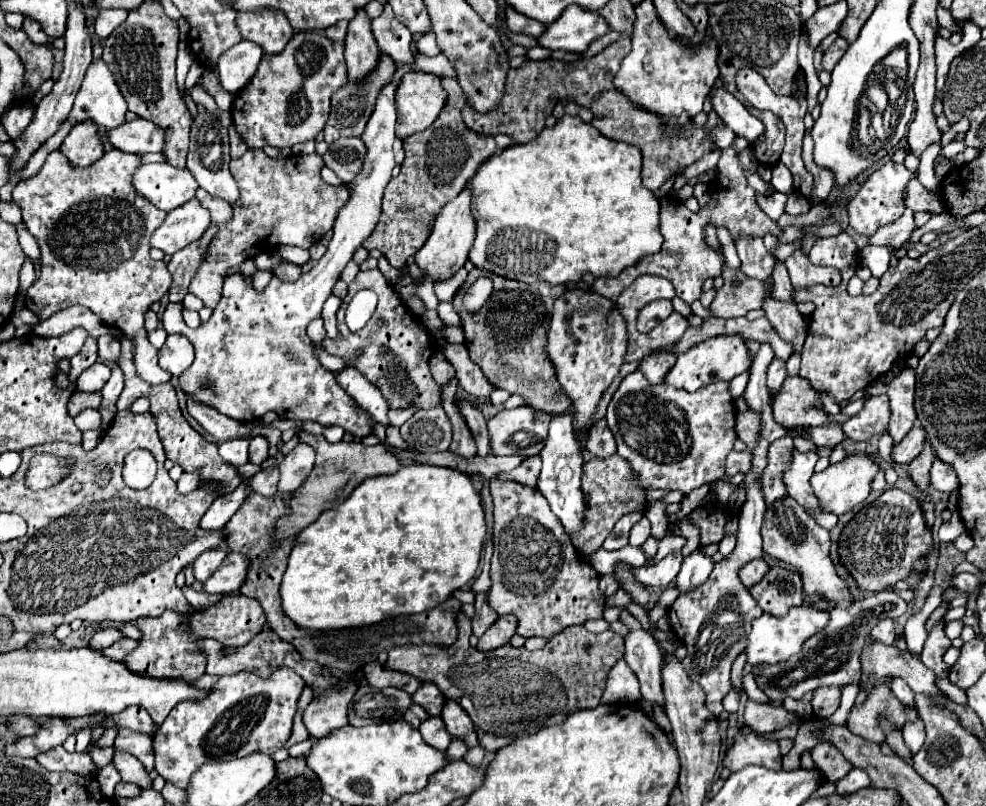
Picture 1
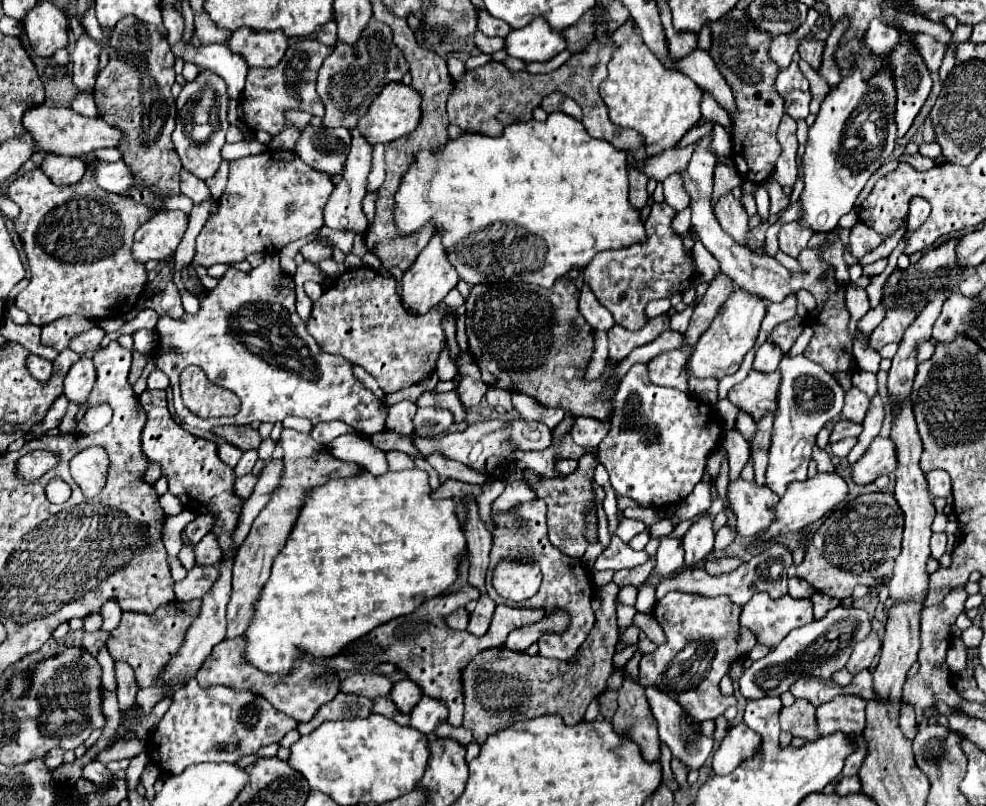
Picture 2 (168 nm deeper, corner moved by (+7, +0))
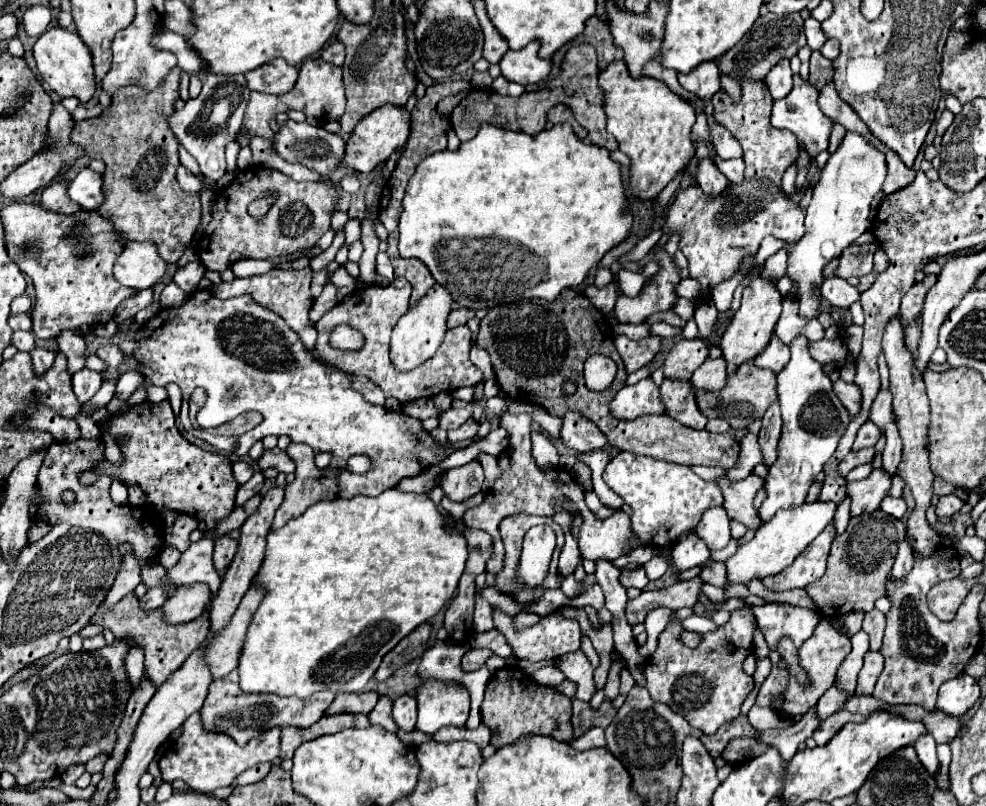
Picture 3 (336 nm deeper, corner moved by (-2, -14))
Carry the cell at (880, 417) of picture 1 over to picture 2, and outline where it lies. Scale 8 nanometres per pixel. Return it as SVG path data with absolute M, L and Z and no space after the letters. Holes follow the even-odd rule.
M851 388L845 392L845 406L843 406L843 418L853 420L853 422L863 422L865 414L869 408L869 398L859 390L859 388Z

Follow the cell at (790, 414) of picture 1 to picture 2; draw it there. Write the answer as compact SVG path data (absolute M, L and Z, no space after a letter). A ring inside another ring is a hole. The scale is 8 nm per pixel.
M751 370L741 384L735 384L727 398L743 412L751 414L751 418L759 420L767 412L775 412L777 408L777 390L779 390L781 374L759 374Z

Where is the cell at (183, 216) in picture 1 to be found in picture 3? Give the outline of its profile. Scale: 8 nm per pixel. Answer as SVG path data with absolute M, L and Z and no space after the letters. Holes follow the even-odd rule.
M130 242L116 260L114 276L120 284L136 290L154 286L166 274L168 262L152 242Z

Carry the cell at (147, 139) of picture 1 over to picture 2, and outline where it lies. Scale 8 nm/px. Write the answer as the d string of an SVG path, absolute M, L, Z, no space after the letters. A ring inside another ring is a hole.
M35 106L27 110L23 116L23 126L31 134L35 142L35 152L55 154L55 156L89 156L99 148L115 148L123 140L123 132L119 128L109 126L101 118L85 118L77 114L73 108L49 108L49 106Z

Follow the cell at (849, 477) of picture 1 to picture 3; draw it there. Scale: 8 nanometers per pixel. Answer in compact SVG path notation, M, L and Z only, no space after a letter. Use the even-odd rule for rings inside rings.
M818 500L814 504L800 504L800 506L792 506L776 512L774 518L754 534L752 542L740 546L738 552L726 560L728 584L748 584L752 578L762 580L790 566L794 558L832 522L836 508L838 508L836 502Z

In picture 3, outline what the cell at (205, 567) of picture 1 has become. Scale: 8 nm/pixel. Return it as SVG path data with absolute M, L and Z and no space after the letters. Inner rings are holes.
M224 536L224 538L218 538L214 542L214 568L216 572L222 576L226 572L226 568L230 566L234 554L236 554L236 548L238 548L238 542Z

